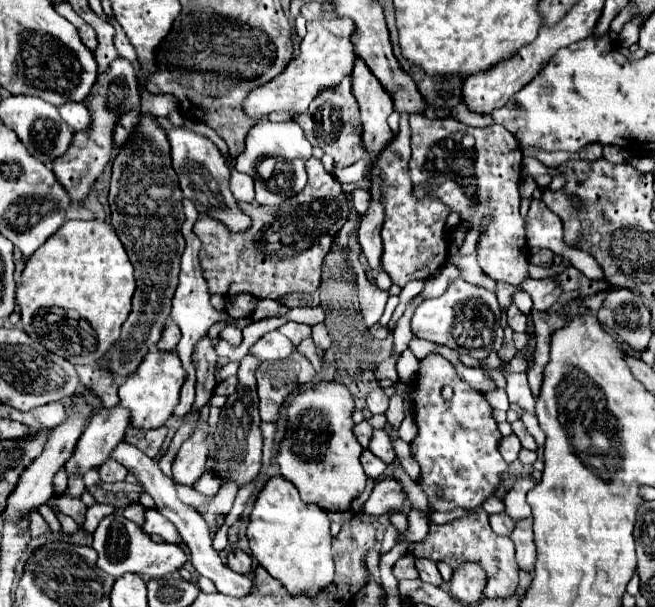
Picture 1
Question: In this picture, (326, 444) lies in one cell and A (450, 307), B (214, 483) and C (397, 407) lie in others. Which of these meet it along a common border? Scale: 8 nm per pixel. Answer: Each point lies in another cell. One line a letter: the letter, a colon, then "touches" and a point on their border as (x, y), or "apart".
A: apart
B: apart
C: apart

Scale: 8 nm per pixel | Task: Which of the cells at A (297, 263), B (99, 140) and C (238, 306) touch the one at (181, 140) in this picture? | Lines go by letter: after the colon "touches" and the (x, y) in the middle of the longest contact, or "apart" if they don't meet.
A: touches (228, 226)
B: apart
C: apart

